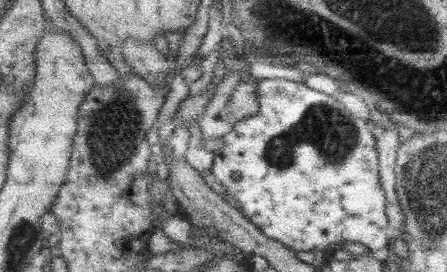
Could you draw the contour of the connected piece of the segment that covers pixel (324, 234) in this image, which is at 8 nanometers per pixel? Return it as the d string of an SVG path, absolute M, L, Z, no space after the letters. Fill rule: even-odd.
M264 79L257 86L258 97L260 97L260 112L252 115L244 121L235 123L232 132L227 133L223 140L223 146L214 151L214 160L211 171L215 179L222 184L227 193L237 201L238 209L245 216L254 222L269 238L281 241L284 245L298 251L310 251L318 249L327 254L332 254L335 250L332 247L339 247L341 241L353 241L367 245L371 250L384 249L388 247L388 241L396 236L396 231L391 224L387 214L387 194L383 189L379 170L379 149L377 139L370 132L370 124L356 115L352 115L337 96L326 95L305 83L296 81L286 81L286 79Z

